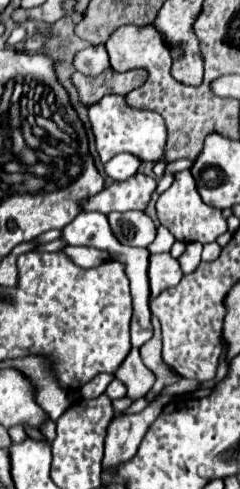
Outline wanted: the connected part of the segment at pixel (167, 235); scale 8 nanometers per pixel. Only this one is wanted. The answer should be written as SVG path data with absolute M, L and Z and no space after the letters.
M159 226L155 242L153 242L147 250L149 250L151 254L157 254L157 252L169 252L169 250L171 250L171 246L173 246L173 242L175 242L173 234L171 234L165 226Z

